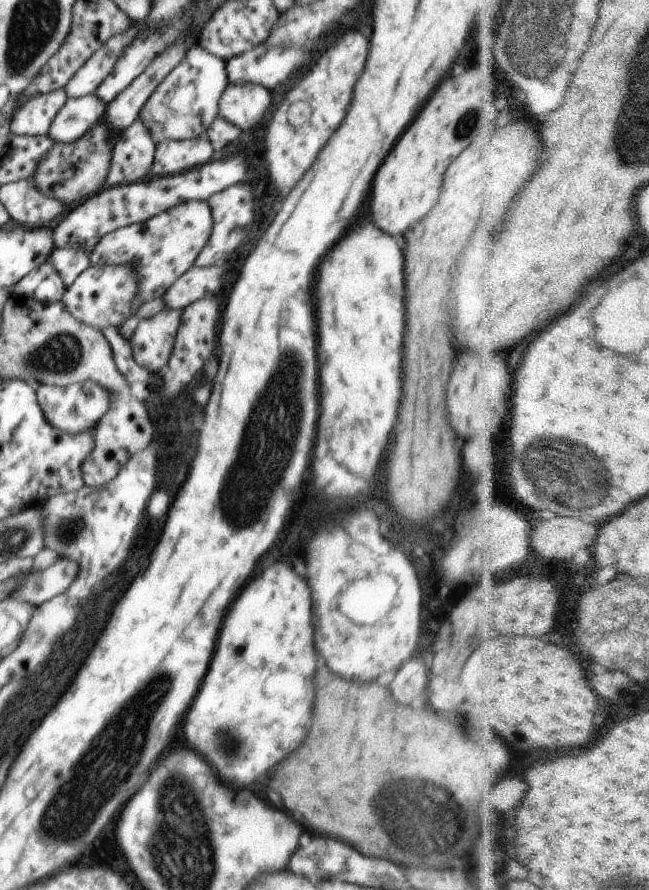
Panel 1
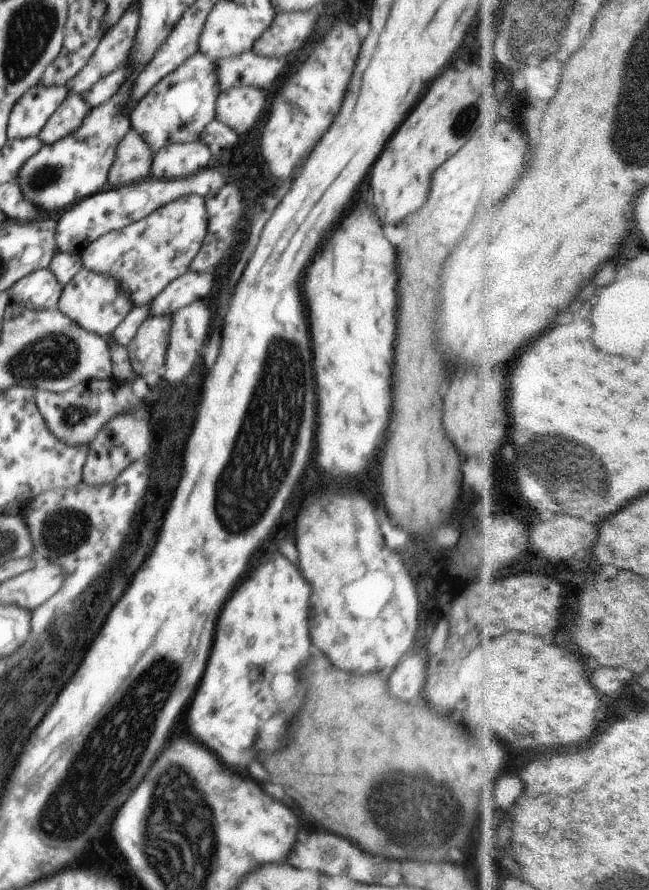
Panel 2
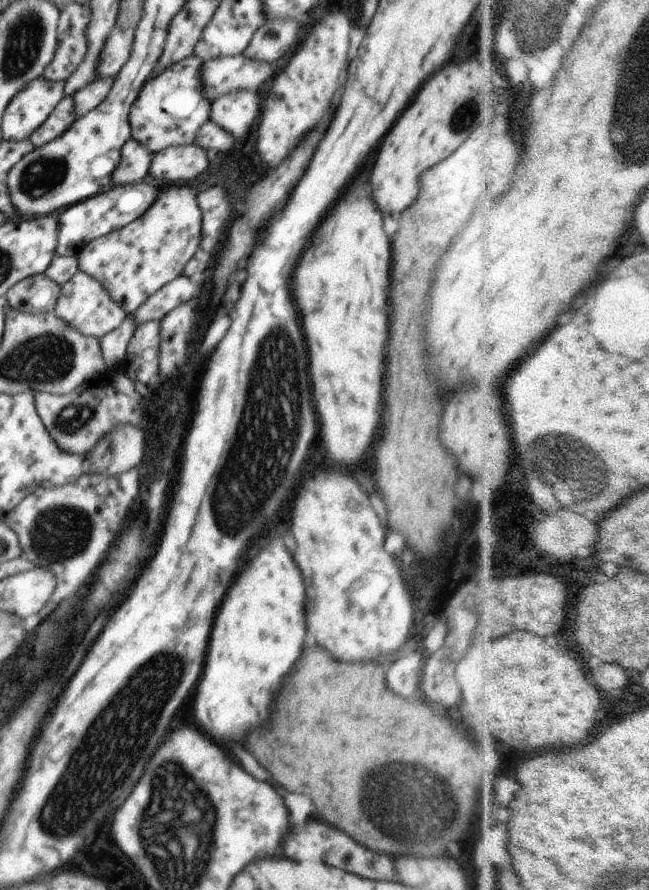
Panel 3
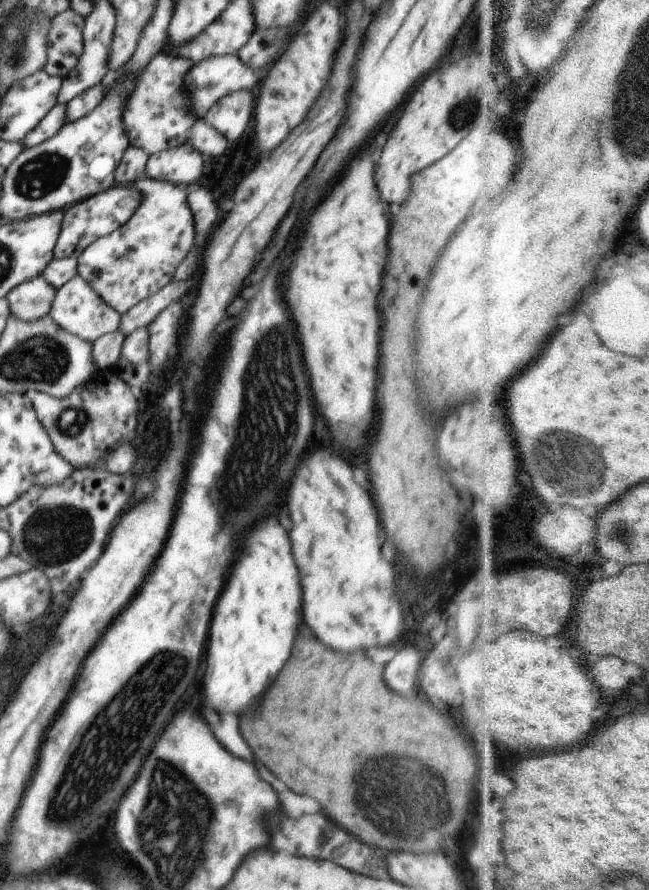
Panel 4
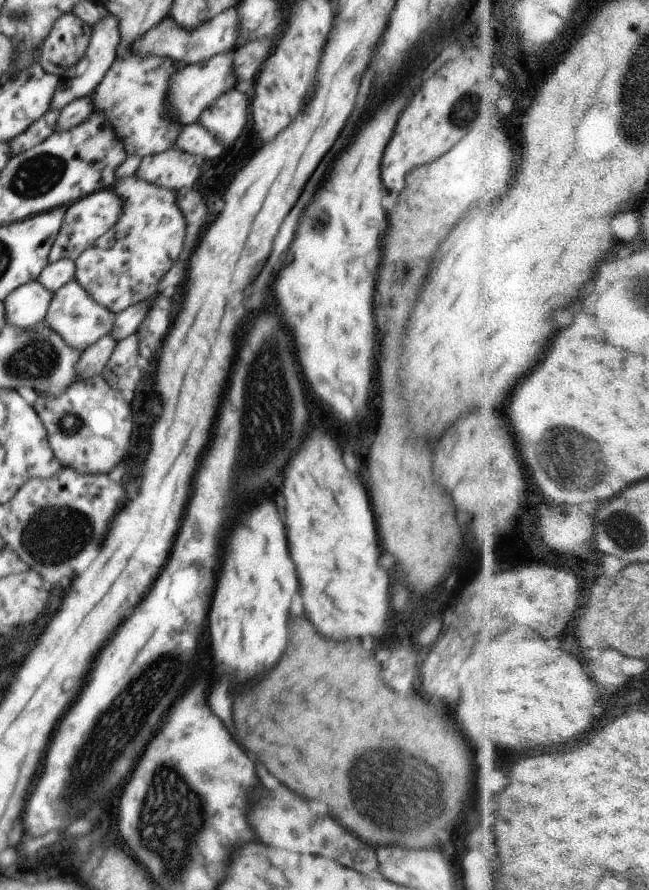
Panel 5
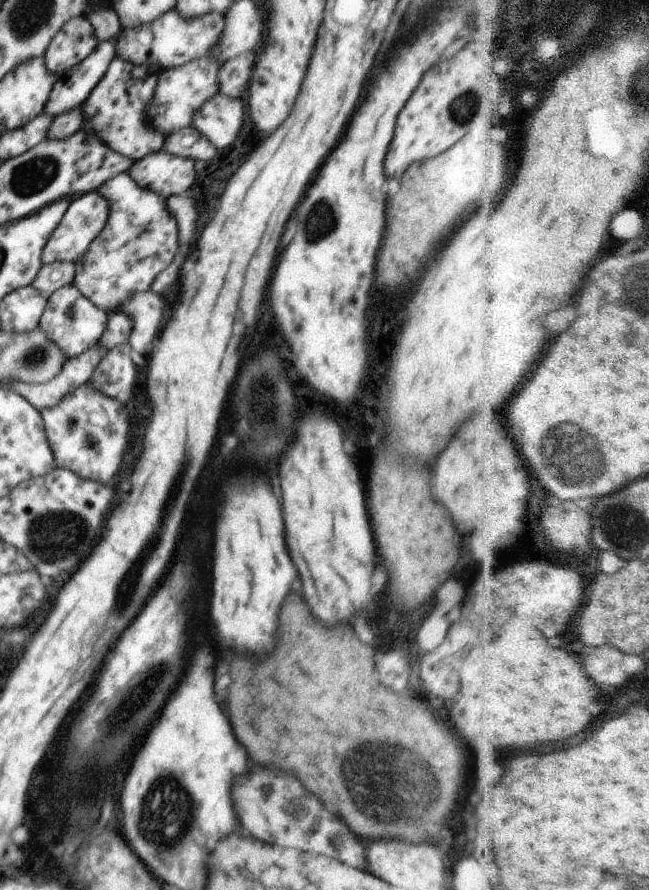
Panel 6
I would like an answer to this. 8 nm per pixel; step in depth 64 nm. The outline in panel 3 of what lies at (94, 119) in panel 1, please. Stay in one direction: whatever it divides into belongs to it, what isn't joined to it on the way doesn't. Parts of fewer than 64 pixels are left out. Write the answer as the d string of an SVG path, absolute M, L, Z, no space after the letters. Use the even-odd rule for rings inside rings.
M67 96L58 103L58 106L54 108L50 116L42 123L42 126L36 128L36 132L32 132L30 142L35 147L44 146L54 138L62 136L76 122L76 119L74 100L71 96Z

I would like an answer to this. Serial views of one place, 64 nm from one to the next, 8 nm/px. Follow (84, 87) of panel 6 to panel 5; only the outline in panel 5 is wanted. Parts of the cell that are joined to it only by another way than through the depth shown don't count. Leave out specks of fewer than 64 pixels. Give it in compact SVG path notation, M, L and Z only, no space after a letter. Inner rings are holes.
M106 14L102 20L98 20L90 28L90 44L86 48L86 54L59 78L58 88L54 92L54 98L50 102L49 110L61 111L73 100L90 96L98 84L100 84L110 66L112 66L115 60L114 56L116 56L116 46L118 46L118 40L120 40L116 18L112 14Z

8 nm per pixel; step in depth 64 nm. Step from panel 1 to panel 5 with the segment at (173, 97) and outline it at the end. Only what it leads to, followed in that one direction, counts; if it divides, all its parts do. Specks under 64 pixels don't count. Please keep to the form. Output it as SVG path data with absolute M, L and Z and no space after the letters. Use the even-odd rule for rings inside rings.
M130 54L122 60L115 58L112 66L91 94L94 112L102 114L116 130L127 156L138 156L143 159L148 154L174 149L176 138L183 126L170 116L170 110L166 106L166 96L172 74L182 66L186 64L160 56L148 56L140 60L138 56Z

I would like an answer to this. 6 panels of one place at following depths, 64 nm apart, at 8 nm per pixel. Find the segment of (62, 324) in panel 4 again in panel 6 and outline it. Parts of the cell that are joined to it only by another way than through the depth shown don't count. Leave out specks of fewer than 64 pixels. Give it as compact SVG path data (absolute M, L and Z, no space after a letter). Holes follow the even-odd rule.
M73 284L66 286L66 288L60 288L47 299L48 304L46 304L44 314L40 318L39 327L60 348L62 354L66 354L71 359L84 354L86 350L90 350L99 342L100 337L104 334L104 328L106 328L110 314L94 305Z

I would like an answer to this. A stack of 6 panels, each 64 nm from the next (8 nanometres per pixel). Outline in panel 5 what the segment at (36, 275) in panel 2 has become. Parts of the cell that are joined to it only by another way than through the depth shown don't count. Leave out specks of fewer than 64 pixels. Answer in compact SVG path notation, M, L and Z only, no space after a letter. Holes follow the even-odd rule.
M37 280L19 286L2 301L6 322L24 330L34 328L44 321L52 296Z

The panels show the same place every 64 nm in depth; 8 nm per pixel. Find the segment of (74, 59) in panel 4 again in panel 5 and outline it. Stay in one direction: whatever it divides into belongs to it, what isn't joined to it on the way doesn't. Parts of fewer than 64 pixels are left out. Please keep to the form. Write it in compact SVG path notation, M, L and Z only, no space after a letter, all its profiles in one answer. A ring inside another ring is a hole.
M73 12L60 16L38 50L38 62L42 68L60 78L86 54L90 44L90 29Z

